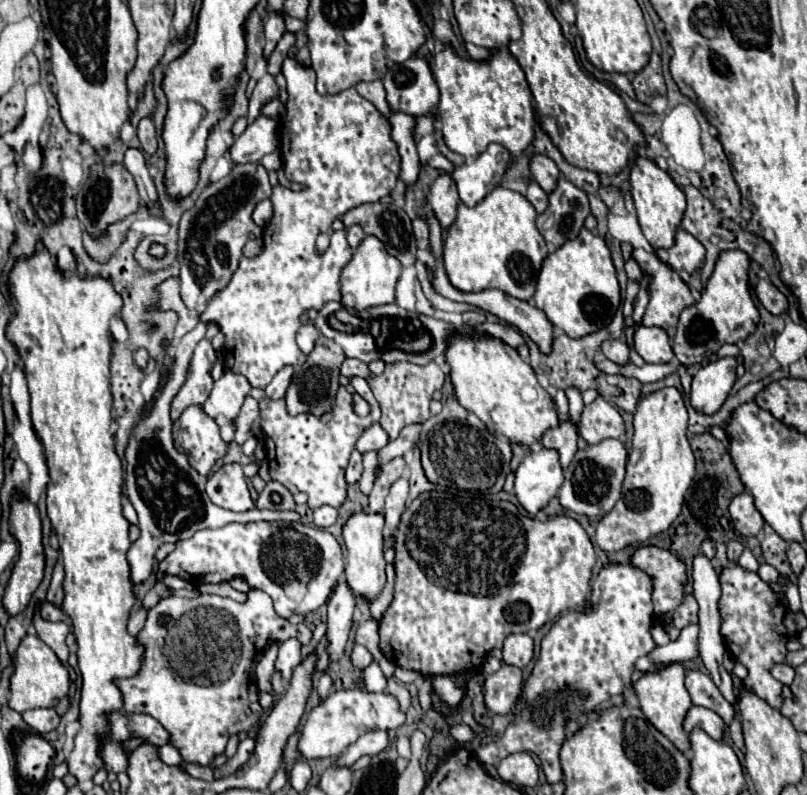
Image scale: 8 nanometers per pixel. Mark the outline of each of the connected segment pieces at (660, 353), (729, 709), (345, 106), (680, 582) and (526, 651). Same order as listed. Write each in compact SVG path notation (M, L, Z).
M639 326L635 332L635 350L647 364L665 364L675 358L669 336L663 328Z
M691 670L685 676L685 688L695 706L713 710L715 714L719 714L725 720L725 724L733 722L733 716L737 714L735 708L721 696L719 688L713 684L713 680L707 674L703 674L701 670Z
M285 58L281 72L283 72L283 76L285 76L285 80L287 80L287 94L289 94L287 114L285 114L285 120L283 120L283 124L281 124L281 146L279 146L279 152L281 152L281 158L283 158L283 170L285 170L285 176L287 176L291 182L305 184L307 188L301 190L301 192L291 192L291 190L287 190L287 188L283 188L283 186L273 188L273 196L271 196L271 202L273 202L273 218L269 220L269 224L267 224L265 230L263 230L263 250L261 250L255 258L241 258L241 262L239 262L239 266L237 266L237 272L233 272L229 284L227 284L221 292L217 292L217 296L213 296L213 300L209 302L209 308L201 314L201 320L203 320L203 322L217 322L219 328L221 328L221 332L223 332L225 338L227 338L227 340L225 340L225 348L227 348L229 352L223 354L223 358L225 358L225 368L229 368L229 370L235 372L235 374L245 376L245 378L249 380L249 384L255 386L255 388L265 388L265 386L271 382L271 378L273 378L281 368L285 368L285 366L297 366L297 364L303 364L303 362L305 362L305 354L303 354L303 352L297 348L297 344L295 344L295 334L297 334L297 328L299 328L299 316L301 316L303 312L311 310L311 308L321 310L323 304L327 304L327 302L331 302L331 300L341 302L339 274L341 274L341 268L345 266L345 262L333 260L335 256L327 256L327 254L319 256L319 254L315 254L315 238L317 238L317 234L329 230L331 224L333 224L333 220L339 218L339 216L343 216L347 210L351 210L351 208L355 208L355 206L359 206L359 204L365 204L365 202L379 202L383 196L391 194L391 192L395 190L395 186L397 186L397 176L399 176L399 166L401 166L399 152L397 152L397 144L395 144L393 138L391 138L391 126L389 126L389 122L377 112L377 108L375 108L369 100L361 98L355 88L347 88L347 90L343 90L343 92L339 92L339 94L335 94L335 96L321 96L321 94L315 90L315 72L313 72L311 68L305 68L305 66L297 64L297 60L293 60L293 58Z
M651 544L639 546L631 558L631 564L653 578L655 614L663 616L663 612L667 614L681 604L687 574L685 564L675 554Z
M511 634L505 638L503 662L509 666L525 668L533 658L533 640L529 634Z

